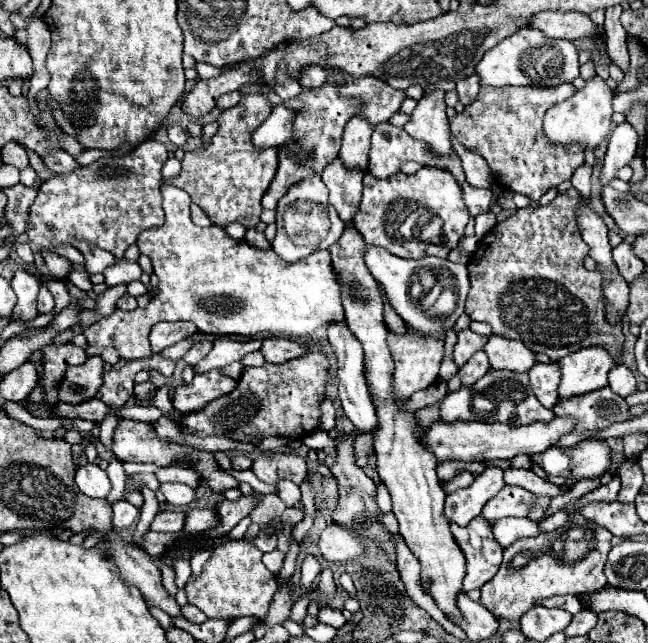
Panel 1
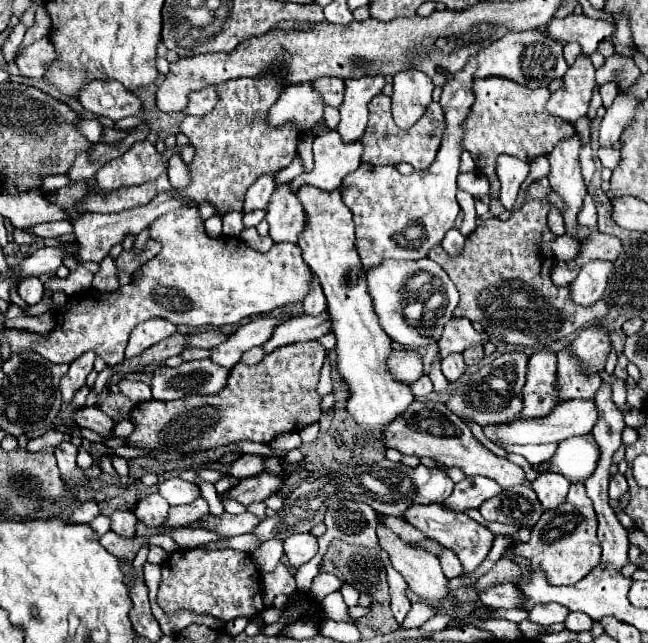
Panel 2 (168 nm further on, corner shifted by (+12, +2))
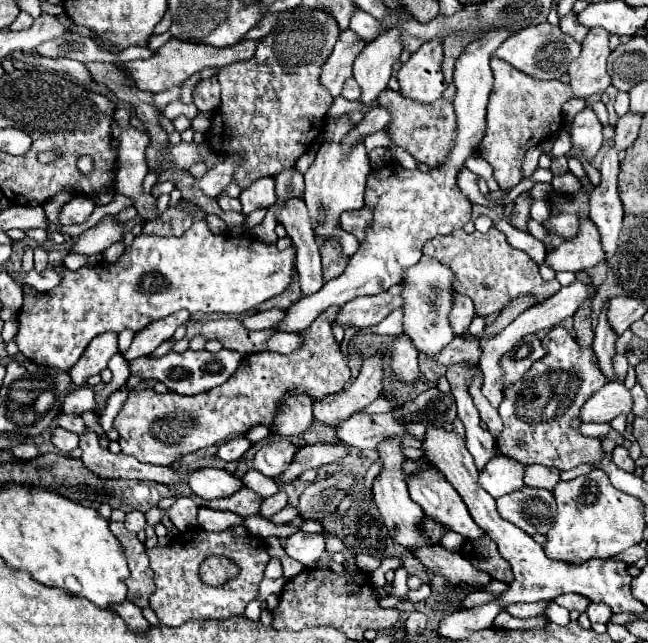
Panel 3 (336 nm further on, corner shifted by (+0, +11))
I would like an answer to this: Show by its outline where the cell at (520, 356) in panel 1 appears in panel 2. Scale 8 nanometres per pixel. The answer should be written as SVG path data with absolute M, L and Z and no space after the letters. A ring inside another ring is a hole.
M452 318L446 322L442 338L438 340L438 346L440 346L442 358L446 358L452 352L464 352L468 346L486 344L486 342L488 342L486 334L476 332L472 328L472 322L468 322L466 318Z

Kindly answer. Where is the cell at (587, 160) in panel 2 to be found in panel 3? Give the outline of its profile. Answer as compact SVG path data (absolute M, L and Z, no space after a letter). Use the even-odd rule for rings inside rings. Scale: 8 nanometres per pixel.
M582 219L578 235L570 241L562 241L552 253L548 253L546 263L554 271L586 271L606 263L606 253L600 245L600 231L592 219Z

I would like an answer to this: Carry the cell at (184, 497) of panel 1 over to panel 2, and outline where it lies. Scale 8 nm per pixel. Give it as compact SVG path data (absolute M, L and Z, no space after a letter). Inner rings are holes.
M170 478L162 484L158 484L158 492L168 500L170 506L188 504L188 502L194 502L196 498L200 498L200 488L182 478Z

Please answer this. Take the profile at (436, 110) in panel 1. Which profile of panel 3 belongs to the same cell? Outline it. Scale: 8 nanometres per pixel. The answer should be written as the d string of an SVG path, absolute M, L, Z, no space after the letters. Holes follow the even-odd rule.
M432 39L424 43L398 71L398 83L404 97L434 103L448 87L442 75L442 45Z

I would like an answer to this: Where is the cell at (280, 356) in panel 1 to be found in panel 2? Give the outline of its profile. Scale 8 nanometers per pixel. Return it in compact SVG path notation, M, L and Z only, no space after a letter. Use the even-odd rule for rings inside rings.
M326 312L324 318L308 318L306 314L304 316L298 316L298 318L292 318L290 322L284 322L280 324L272 338L262 346L266 352L272 352L280 346L286 346L286 344L292 344L292 342L306 342L306 340L316 340L324 334L332 332L332 320L330 320L330 314Z

